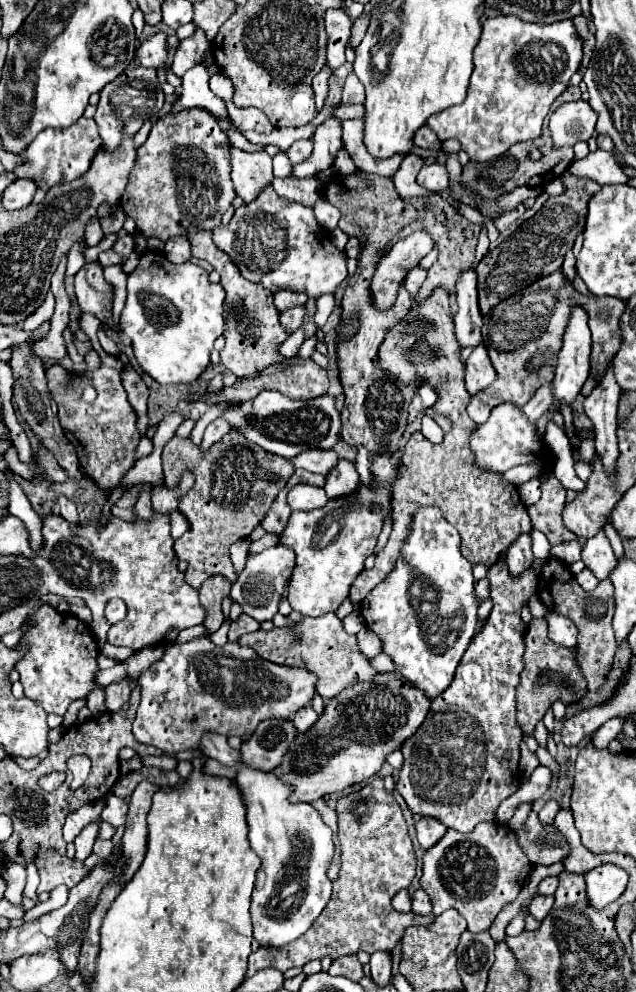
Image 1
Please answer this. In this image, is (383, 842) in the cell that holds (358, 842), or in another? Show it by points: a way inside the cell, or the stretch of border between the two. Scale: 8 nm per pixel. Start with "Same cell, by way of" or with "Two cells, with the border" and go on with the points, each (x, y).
Same cell, by way of (368, 847)

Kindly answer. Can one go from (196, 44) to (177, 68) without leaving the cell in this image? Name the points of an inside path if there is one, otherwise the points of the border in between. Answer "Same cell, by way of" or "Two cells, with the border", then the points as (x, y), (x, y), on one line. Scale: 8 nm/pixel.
Same cell, by way of (189, 55)

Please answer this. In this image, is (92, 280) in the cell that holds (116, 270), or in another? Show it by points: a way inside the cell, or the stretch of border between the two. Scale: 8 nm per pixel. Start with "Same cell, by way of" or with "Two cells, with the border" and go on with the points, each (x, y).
Two cells, with the border (104, 269), (103, 275), (105, 280), (114, 286), (112, 314), (114, 322), (119, 326)

